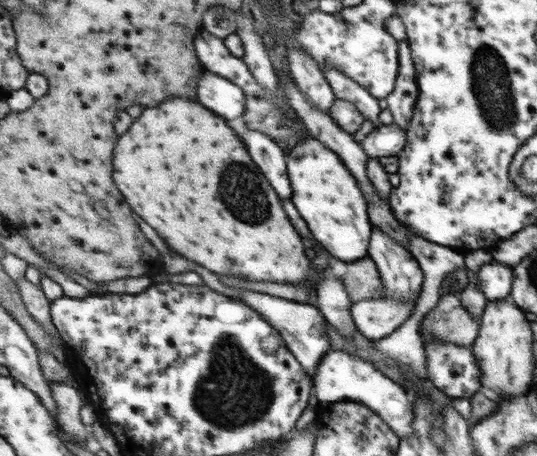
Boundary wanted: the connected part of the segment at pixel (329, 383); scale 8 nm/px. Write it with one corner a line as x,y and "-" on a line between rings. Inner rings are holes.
330,348
319,363
314,376
314,392
325,406
328,403
351,403
366,405
401,438
409,436
414,430
414,413
411,398
399,385
385,377
371,363
353,356
346,350

